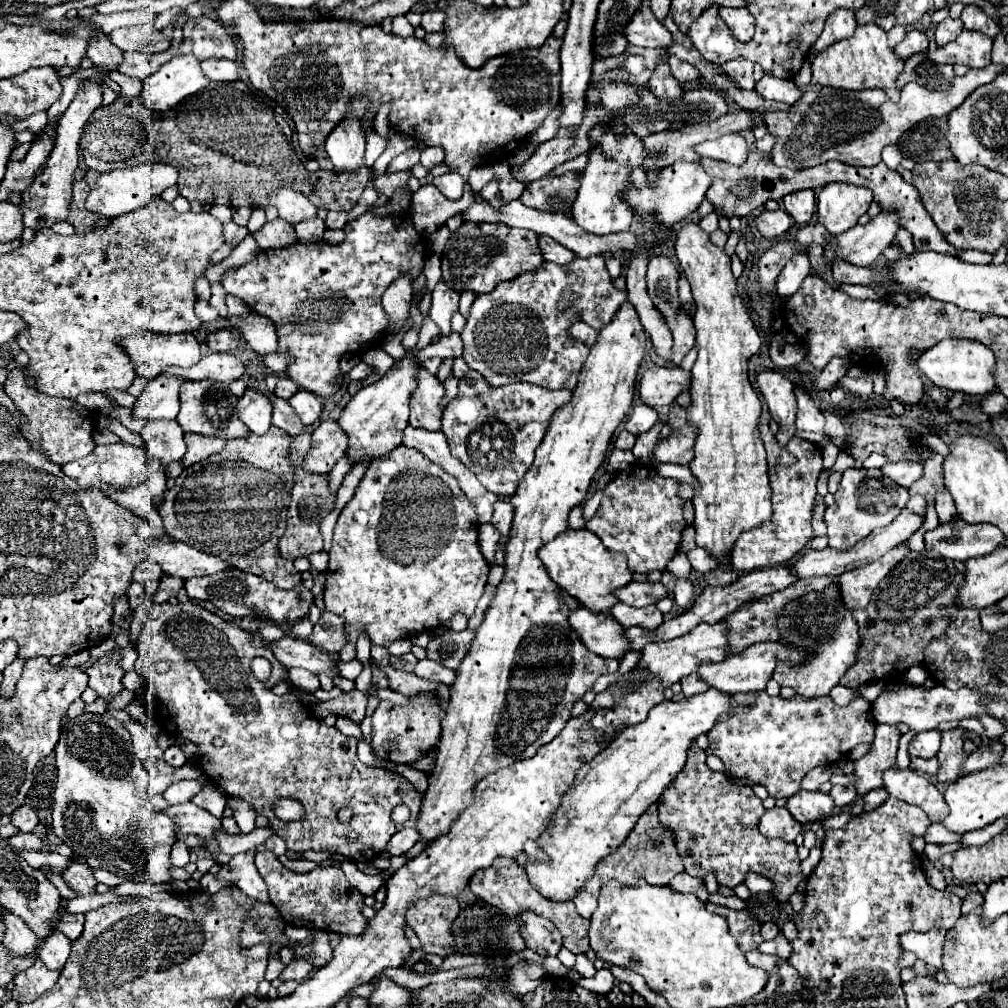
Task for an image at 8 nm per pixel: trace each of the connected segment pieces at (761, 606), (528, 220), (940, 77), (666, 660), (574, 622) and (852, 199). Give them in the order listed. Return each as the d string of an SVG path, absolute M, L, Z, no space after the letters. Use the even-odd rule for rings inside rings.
M814 577L814 579L798 579L794 585L790 585L788 589L776 591L770 597L760 597L760 601L750 601L750 605L744 605L740 611L732 613L730 617L726 617L728 627L732 629L732 653L738 653L740 649L746 649L752 643L760 643L760 641L778 641L778 633L776 633L776 613L780 613L780 609L790 601L796 599L804 593L808 593L810 589L824 589L824 585L828 585L828 581L832 581L832 577Z
M472 201L472 205L460 213L464 221L472 221L472 223L480 223L480 221L494 221L494 223L506 223L508 227L520 227L520 229L530 229L538 235L548 235L548 237L554 237L558 243L562 243L566 249L574 251L578 257L588 257L588 255L596 255L596 253L614 253L614 251L620 251L620 249L634 249L636 247L636 235L630 233L630 231L624 231L624 233L616 233L616 235L604 235L604 237L598 237L598 235L592 235L584 229L580 229L572 219L568 217L560 217L558 213L548 213L548 211L538 211L538 209L532 209L532 207L526 207L522 201L508 201L508 203L502 203L500 207L492 207L490 201Z
M916 53L904 59L904 69L898 75L896 85L898 89L902 89L906 83L916 81L928 89L946 89L952 79L954 79L952 65L936 65L926 57L926 53Z
M726 621L714 625L700 623L680 639L646 645L642 649L642 661L638 665L644 665L644 669L648 669L654 677L658 677L662 687L670 687L672 683L680 681L684 675L690 675L696 669L696 661L702 661L704 657L710 657L710 661L724 661L724 657L730 653L728 639L730 639L730 629L726 627Z
M580 607L568 615L572 629L578 633L582 645L598 653L600 657L622 657L628 651L624 639L620 637L620 623L612 615L592 613Z
M840 181L828 183L818 193L818 221L822 225L826 225L826 229L832 235L840 235L856 225L858 217L866 213L870 203L872 203L872 191L866 187L856 187L856 185L848 185L848 183L840 183Z

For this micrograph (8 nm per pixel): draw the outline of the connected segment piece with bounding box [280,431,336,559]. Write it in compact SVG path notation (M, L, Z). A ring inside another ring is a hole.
M306 431L298 433L294 437L292 449L288 453L288 461L294 467L294 487L292 487L292 503L288 509L288 527L280 541L280 553L284 553L284 557L292 557L292 559L308 557L314 551L322 551L324 537L320 533L320 523L330 511L334 511L334 503L336 503L336 493L328 485L328 475L316 475L302 467L306 455L310 451L310 443L312 443L312 433L306 433Z

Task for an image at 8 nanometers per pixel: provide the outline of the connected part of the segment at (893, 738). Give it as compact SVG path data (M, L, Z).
M876 725L876 737L872 741L870 751L854 761L852 777L858 797L862 799L868 791L882 787L882 771L896 761L900 733L894 725Z

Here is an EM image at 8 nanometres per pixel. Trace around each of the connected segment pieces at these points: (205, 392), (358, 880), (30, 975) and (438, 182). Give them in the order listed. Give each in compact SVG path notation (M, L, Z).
M184 381L180 385L180 413L176 421L184 431L192 433L204 433L204 435L216 435L224 439L244 437L248 433L246 425L242 425L236 417L236 405L238 397L234 397L224 383L214 381Z
M350 859L342 861L340 867L342 867L346 879L348 879L360 893L364 893L364 895L376 893L376 891L384 885L384 881L386 881L386 877L388 877L388 869L380 871L378 875L366 875L366 873L362 873L362 871L356 867L356 863L350 861Z
M40 959L26 971L20 971L14 977L14 989L12 997L18 1003L32 1003L36 1001L42 993L52 989L60 977L60 971L48 969Z
M448 173L434 177L432 183L438 187L438 191L448 199L460 199L464 193L464 179L458 173Z

